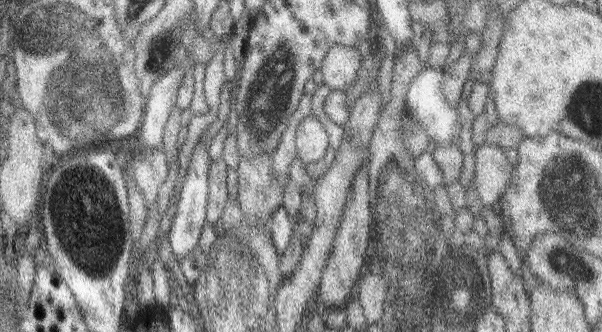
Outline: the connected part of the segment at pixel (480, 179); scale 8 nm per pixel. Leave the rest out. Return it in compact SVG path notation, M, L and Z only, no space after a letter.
M482 143L474 152L473 189L484 208L490 208L506 190L512 165L499 146Z

